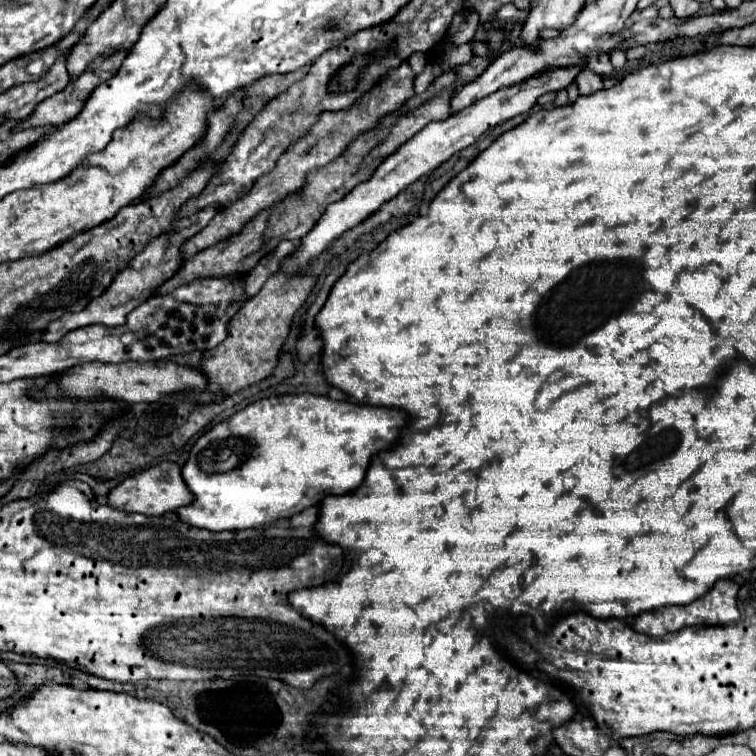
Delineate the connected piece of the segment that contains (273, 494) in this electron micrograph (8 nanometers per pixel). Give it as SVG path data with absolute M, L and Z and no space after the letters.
M310 393L272 395L260 399L206 431L192 445L182 467L182 477L196 499L174 513L182 523L212 533L264 527L278 519L288 519L306 507L318 505L326 495L344 495L354 491L364 479L370 457L396 443L404 421L406 415L398 409L332 401Z

